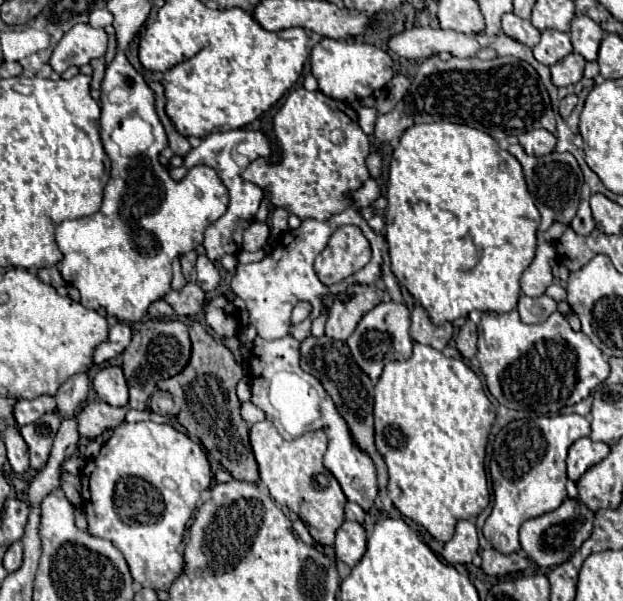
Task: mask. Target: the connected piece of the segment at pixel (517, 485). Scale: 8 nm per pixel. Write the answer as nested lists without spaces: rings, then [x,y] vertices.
[[[577,413],[557,415],[557,417],[519,419],[519,421],[511,421],[499,431],[493,443],[493,453],[489,463],[495,503],[491,515],[483,525],[485,539],[499,553],[519,551],[521,523],[557,509],[567,499],[567,491],[565,491],[567,449],[571,447],[573,441],[587,437],[589,433],[591,433],[589,421]]]

